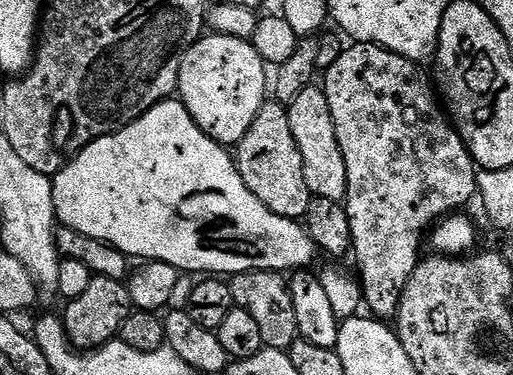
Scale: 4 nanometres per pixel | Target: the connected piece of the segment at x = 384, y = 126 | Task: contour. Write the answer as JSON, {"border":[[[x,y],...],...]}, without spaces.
{"border":[[[353,42],[343,48],[338,61],[322,75],[322,90],[338,133],[338,149],[342,149],[346,161],[346,193],[342,202],[350,221],[351,254],[356,255],[356,267],[360,270],[363,306],[381,321],[395,320],[406,281],[410,281],[410,273],[414,273],[422,258],[420,242],[425,242],[433,224],[464,209],[478,195],[477,163],[442,110],[433,80],[424,76],[424,69],[378,44]]]}

